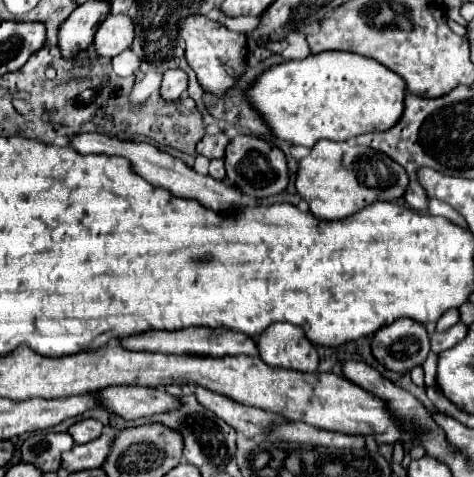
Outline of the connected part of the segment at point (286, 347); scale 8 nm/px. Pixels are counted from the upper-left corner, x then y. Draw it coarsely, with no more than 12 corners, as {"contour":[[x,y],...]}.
{"contour":[[274,323],[258,337],[264,363],[316,373],[320,357],[300,327]]}

